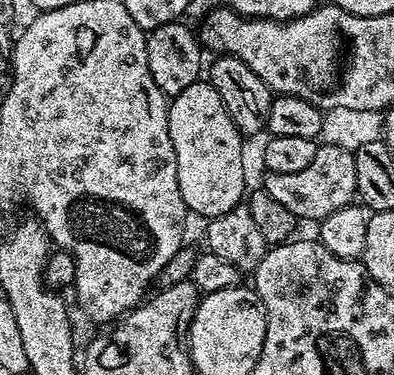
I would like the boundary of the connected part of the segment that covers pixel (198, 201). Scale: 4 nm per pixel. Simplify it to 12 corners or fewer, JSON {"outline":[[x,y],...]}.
{"outline":[[206,80],[170,98],[188,210],[244,200],[244,138]]}

